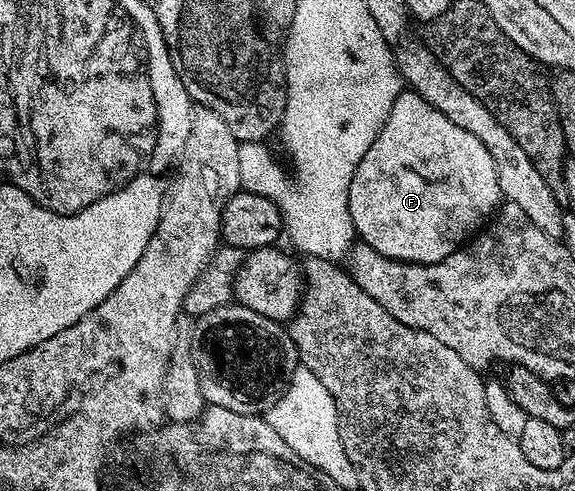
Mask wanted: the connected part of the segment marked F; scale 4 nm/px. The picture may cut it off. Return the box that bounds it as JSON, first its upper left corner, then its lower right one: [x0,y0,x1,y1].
[349,90,502,264]

